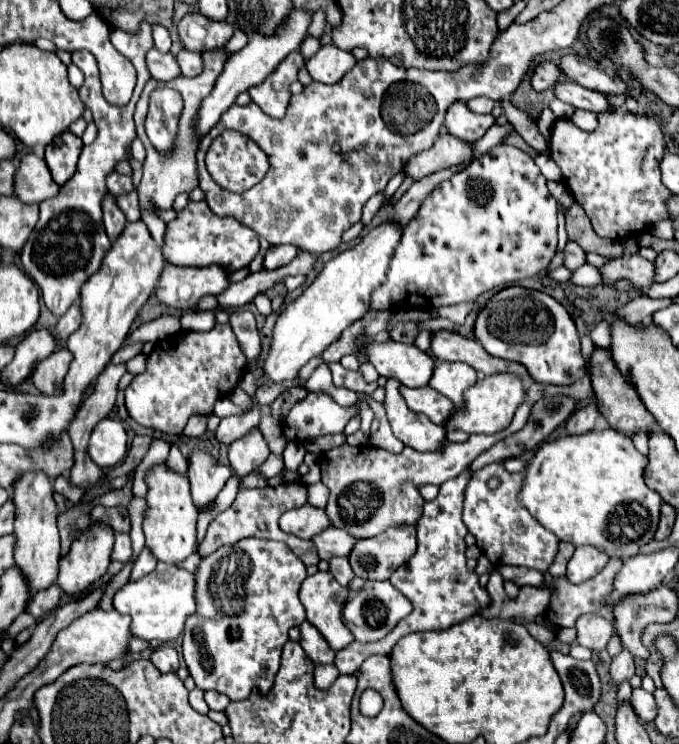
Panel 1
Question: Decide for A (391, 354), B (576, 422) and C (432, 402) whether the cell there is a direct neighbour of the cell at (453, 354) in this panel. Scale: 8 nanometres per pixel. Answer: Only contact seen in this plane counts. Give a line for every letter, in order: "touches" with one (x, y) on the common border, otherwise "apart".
A: touches (433, 356)
B: apart
C: apart

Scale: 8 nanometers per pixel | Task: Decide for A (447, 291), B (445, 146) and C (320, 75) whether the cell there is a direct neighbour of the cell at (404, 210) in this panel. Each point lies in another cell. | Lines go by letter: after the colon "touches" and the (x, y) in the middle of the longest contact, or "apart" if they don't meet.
A: touches (433, 191)
B: touches (441, 169)
C: apart

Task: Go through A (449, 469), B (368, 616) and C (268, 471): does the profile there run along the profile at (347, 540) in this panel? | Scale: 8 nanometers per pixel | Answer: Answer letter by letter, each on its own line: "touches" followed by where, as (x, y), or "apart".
A: touches (345, 530)
B: apart
C: apart

